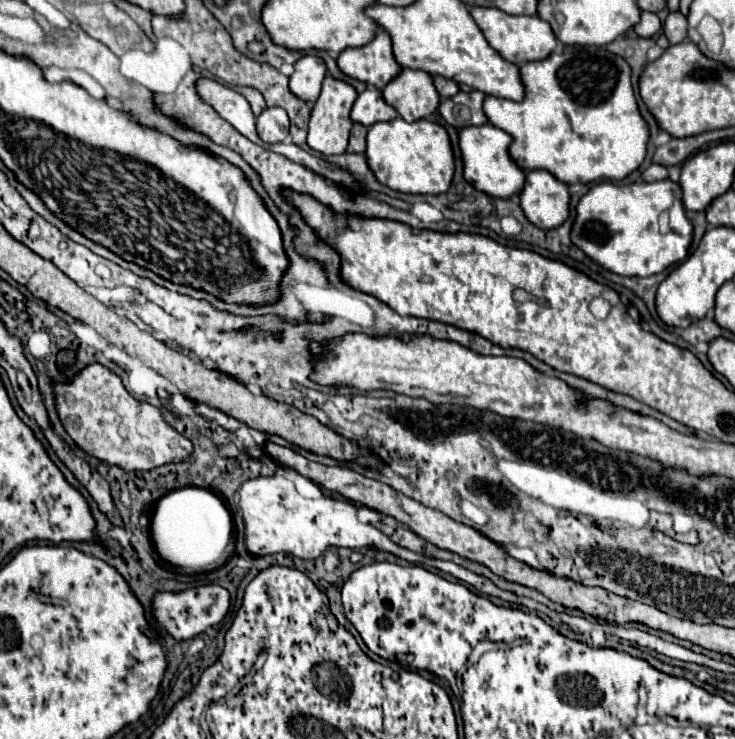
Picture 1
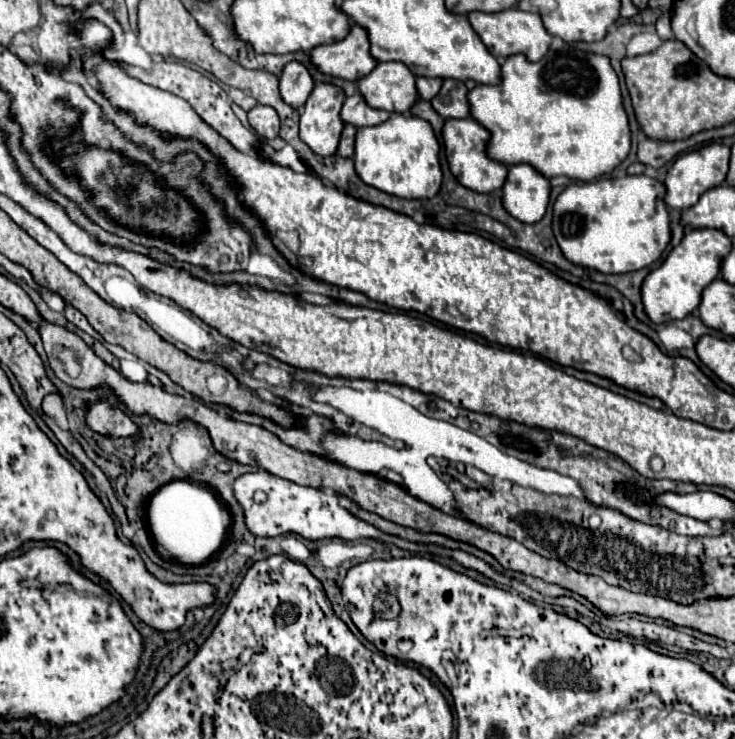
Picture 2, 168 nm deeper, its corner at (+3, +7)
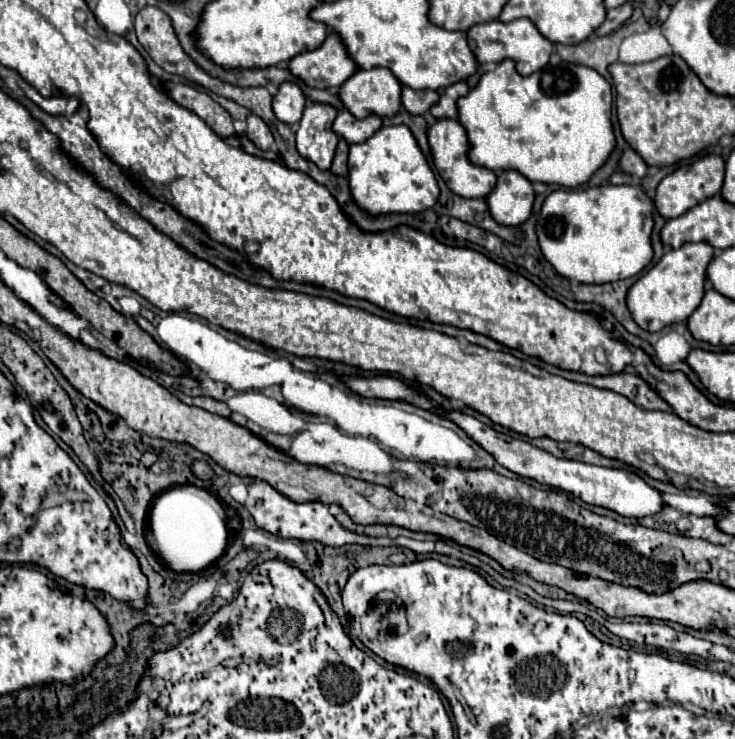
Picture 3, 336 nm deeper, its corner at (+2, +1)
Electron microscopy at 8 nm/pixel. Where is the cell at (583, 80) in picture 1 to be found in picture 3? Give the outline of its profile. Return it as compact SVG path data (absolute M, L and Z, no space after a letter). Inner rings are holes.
M505 59L495 67L495 71L483 73L479 85L471 89L463 99L459 99L459 123L467 129L467 137L471 143L471 163L487 167L491 171L513 169L533 183L541 181L573 189L585 185L591 175L605 165L617 145L611 107L613 89L607 79L591 67L561 61L555 67L547 65L545 69L523 77L517 73L515 61Z

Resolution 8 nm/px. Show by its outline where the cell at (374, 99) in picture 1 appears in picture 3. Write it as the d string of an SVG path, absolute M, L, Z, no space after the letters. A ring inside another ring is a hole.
M345 109L337 115L337 119L333 123L333 131L339 137L343 137L347 143L363 143L363 139L369 139L381 125L383 125L383 119L379 115L369 115L367 119L357 119Z

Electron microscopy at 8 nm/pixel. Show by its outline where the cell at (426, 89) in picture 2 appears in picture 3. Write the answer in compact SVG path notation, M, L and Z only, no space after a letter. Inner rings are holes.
M403 87L401 103L403 103L403 107L409 113L423 115L423 113L427 113L437 103L437 99L439 99L437 91L431 91L431 89L427 89L427 91L415 91L411 87Z

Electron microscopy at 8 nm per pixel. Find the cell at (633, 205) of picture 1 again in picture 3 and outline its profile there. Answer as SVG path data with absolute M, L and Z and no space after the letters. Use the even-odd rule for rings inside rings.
M639 185L557 189L545 199L539 215L539 245L545 259L565 279L597 285L627 279L653 261L653 213L653 199Z

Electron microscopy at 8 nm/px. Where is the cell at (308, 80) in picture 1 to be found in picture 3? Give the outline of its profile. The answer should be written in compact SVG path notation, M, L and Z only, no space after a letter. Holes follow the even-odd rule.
M287 81L279 87L277 95L273 97L273 111L279 121L283 121L287 125L295 125L301 119L305 101L307 99L305 99L301 87L293 81Z

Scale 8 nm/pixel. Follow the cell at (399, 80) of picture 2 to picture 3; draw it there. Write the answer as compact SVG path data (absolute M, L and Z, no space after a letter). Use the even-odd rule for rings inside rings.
M375 67L375 69L359 69L353 77L349 77L343 85L341 85L341 99L345 103L345 107L357 117L357 119L365 119L369 115L379 115L379 117L395 117L401 109L401 89L403 85L399 83L399 79L393 75L393 71L387 71L383 67Z

